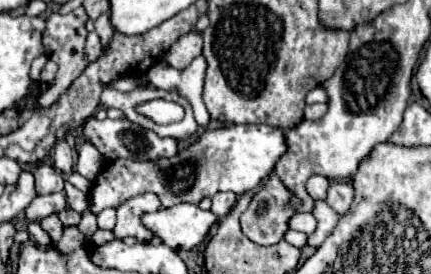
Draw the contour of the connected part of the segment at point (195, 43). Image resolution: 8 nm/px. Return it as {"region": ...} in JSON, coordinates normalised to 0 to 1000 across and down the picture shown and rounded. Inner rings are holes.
{"region":[[[443,113],[425,135],[415,135],[397,179],[378,201],[378,223],[406,252],[429,252],[439,245],[439,230],[448,223],[448,208],[457,208],[471,179],[471,135],[457,113]]]}

